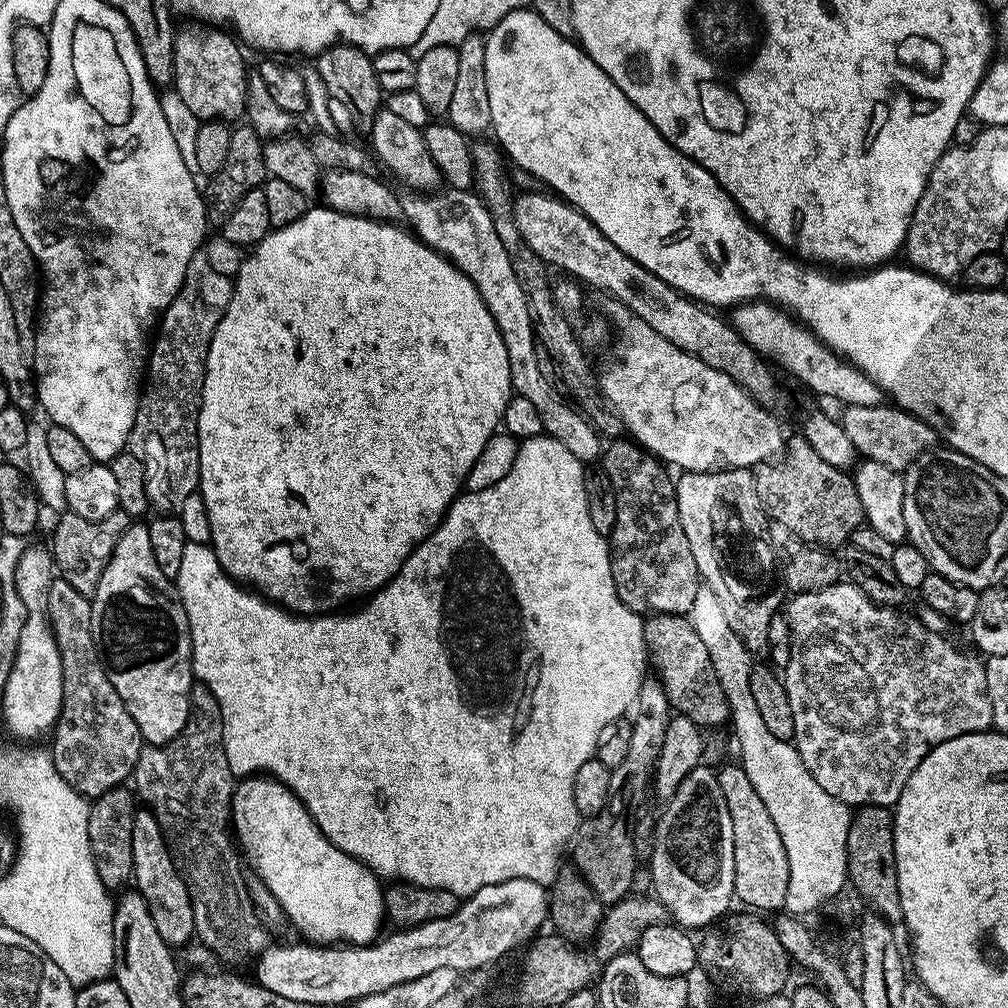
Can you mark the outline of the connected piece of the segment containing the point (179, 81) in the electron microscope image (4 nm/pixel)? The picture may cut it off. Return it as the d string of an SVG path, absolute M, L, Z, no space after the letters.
M188 23L192 24L176 32L174 74L172 75L174 91L202 122L206 120L239 121L245 115L246 86L250 68L249 65L244 65L244 52L239 48L241 45L237 37L232 34L227 36L226 33L220 32L224 30L216 26Z

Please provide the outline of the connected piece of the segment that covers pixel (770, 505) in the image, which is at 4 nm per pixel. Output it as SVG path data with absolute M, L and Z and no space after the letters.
M796 434L793 440L791 437L779 458L757 464L754 475L765 512L773 521L780 523L793 536L797 536L807 544L817 545L827 550L839 549L851 541L852 531L865 523L862 498L858 498L855 479L845 469L830 466L830 462L826 462L821 455L817 454L814 446L810 446L810 442L806 442L803 435Z

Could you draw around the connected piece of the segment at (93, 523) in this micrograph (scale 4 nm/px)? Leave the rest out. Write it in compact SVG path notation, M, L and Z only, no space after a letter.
M119 510L111 512L101 520L78 518L78 514L70 511L65 511L63 515L64 517L57 522L56 529L52 532L52 544L50 543L55 571L59 579L70 582L74 590L91 598L96 593L102 570L114 554L114 546L118 538L128 529L130 517Z

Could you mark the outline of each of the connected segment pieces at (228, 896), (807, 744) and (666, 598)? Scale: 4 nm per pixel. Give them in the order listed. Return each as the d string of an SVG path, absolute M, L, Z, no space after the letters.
M203 686L193 687L192 709L186 726L169 744L141 747L131 779L136 780L134 792L139 803L152 812L154 818L158 818L158 826L162 826L162 834L170 850L170 858L182 882L186 882L190 902L194 906L194 926L199 943L207 948L213 957L221 956L224 960L259 957L264 949L269 947L270 940L264 933L265 925L254 911L249 885L244 885L244 876L240 873L242 856L230 831L234 777L230 762L226 762L224 739L220 733L220 707L211 690Z
M837 582L813 592L797 592L791 599L793 600L789 604L787 601L786 604L786 615L788 629L792 635L792 649L790 662L782 670L782 679L786 686L786 694L790 698L790 711L794 713L792 740L802 762L806 762L806 770L814 774L814 782L818 782L818 786L822 786L826 794L834 794L834 798L849 806L877 804L883 808L892 808L898 802L910 774L914 774L918 762L922 762L922 758L926 758L926 754L930 754L934 746L942 746L942 742L950 742L950 738L958 738L962 734L986 732L992 728L984 660L977 658L971 651L968 653L955 648L947 640L947 635L932 632L915 615L903 616L903 611L895 608L881 608L879 604L864 597L853 584L847 582Z
M616 438L609 444L612 445L609 448L607 445L602 452L602 470L610 478L618 502L618 522L614 522L610 537L612 577L618 598L631 612L665 612L675 616L688 614L694 606L694 598L702 586L702 581L698 562L694 562L694 554L690 550L690 542L686 542L686 530L682 530L682 522L678 518L673 477L668 477L669 469L652 453L645 452L635 440Z

